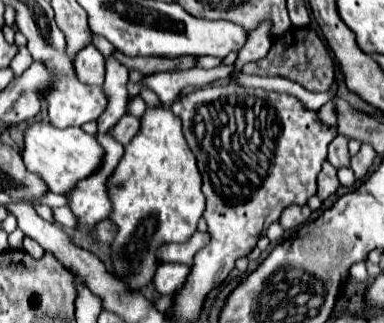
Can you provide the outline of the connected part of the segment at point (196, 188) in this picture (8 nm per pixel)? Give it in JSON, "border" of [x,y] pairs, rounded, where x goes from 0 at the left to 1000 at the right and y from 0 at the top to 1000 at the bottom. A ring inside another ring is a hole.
{"border":[[[422,328],[380,334],[365,365],[370,402],[323,458],[323,483],[281,563],[281,601],[297,638],[286,681],[307,693],[302,743],[286,762],[297,848],[349,898],[396,873],[411,824],[411,762],[495,737],[536,625],[521,588],[526,545],[474,415],[469,365]]]}

